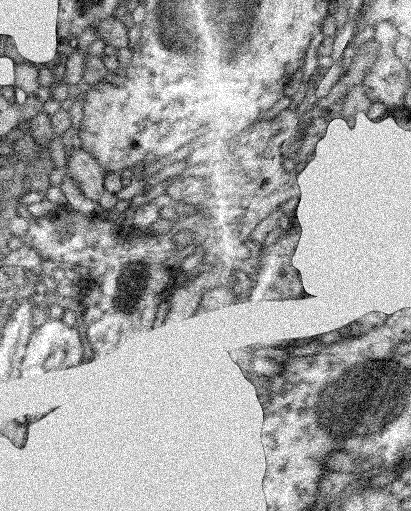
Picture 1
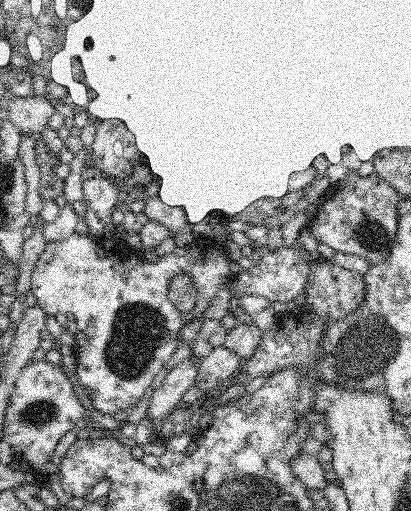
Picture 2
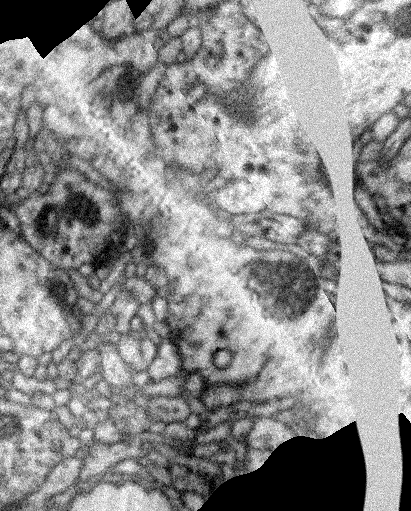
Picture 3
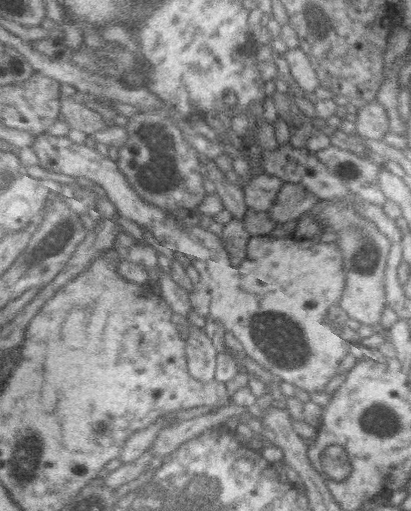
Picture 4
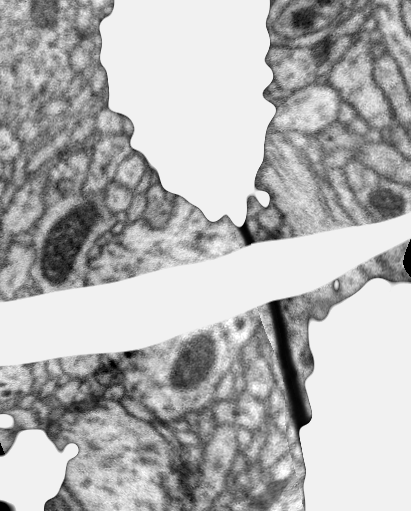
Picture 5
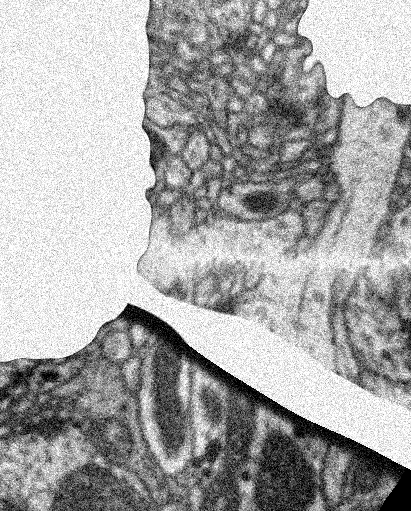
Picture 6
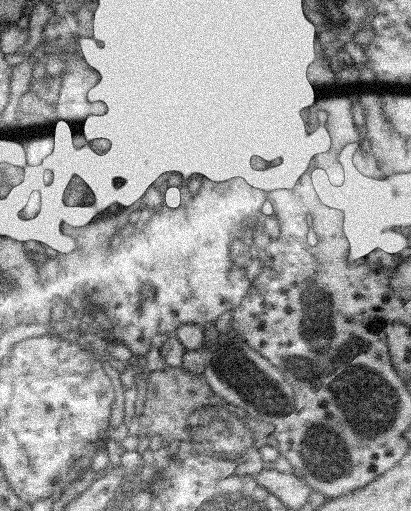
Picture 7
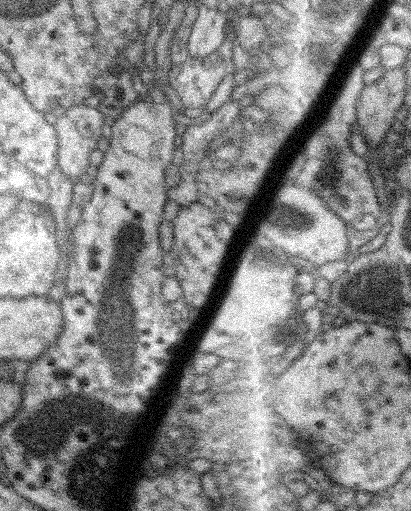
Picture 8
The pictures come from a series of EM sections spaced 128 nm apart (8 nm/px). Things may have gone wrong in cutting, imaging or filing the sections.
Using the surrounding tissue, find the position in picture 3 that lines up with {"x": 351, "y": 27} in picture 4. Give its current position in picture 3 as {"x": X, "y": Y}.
{"x": 8, "y": 461}

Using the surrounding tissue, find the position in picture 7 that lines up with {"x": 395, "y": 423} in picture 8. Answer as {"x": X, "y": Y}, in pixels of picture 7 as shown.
{"x": 10, "y": 427}

